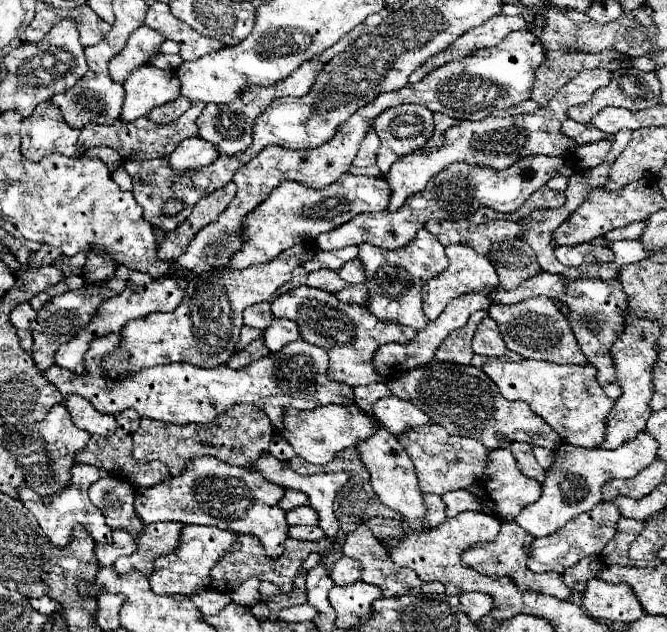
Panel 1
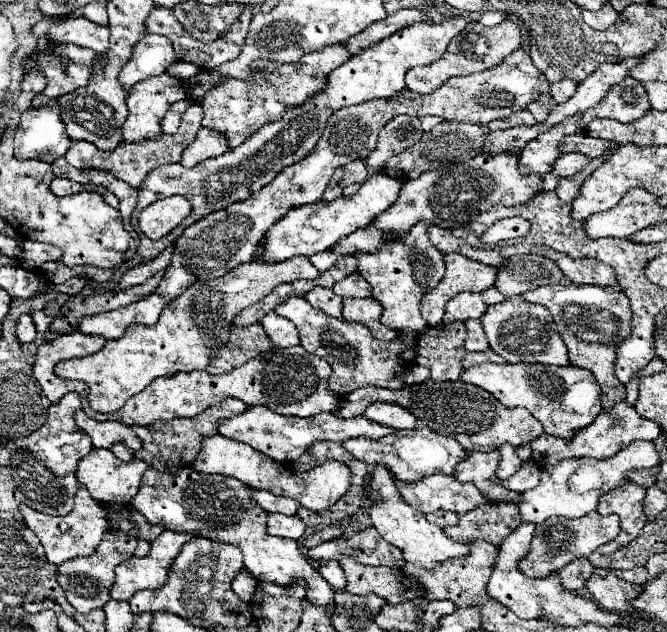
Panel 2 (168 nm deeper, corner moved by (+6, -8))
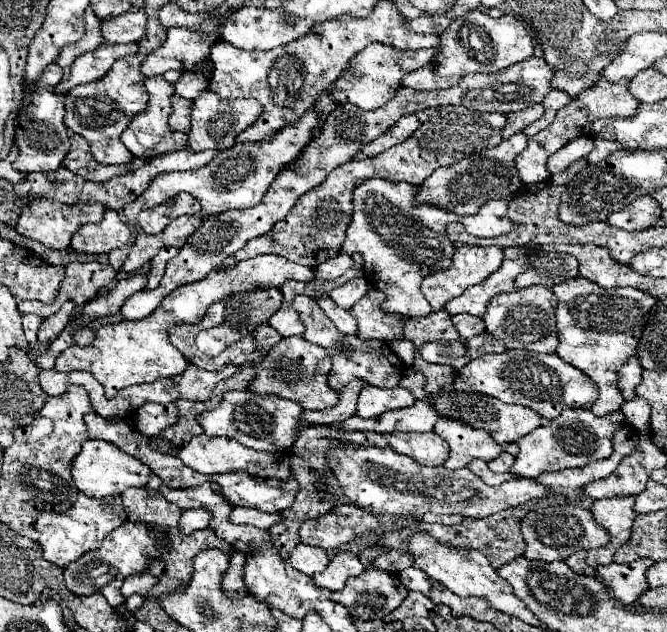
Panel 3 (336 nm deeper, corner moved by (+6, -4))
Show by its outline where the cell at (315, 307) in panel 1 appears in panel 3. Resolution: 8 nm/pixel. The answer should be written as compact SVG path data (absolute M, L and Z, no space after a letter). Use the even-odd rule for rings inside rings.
M298 295L292 305L300 313L300 319L306 327L304 339L310 343L318 343L334 359L334 369L328 375L328 383L332 389L340 391L352 379L360 379L360 381L364 381L368 385L376 385L376 387L398 387L402 373L404 373L404 365L400 363L400 359L392 353L392 349L384 341L372 341L370 343L370 341L362 341L356 335L340 333L336 329L336 325L322 313L322 309L318 307L318 301L312 297Z

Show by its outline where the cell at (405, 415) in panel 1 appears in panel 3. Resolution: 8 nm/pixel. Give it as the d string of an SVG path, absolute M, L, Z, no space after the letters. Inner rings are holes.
M366 385L358 395L356 415L364 417L364 419L378 417L378 415L392 411L392 409L410 407L410 403L414 403L414 397L404 387L380 389L380 387L374 387L374 385Z

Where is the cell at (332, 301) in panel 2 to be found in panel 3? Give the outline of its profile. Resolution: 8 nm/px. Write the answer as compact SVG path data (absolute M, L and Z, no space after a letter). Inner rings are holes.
M320 297L318 299L318 305L322 307L322 311L326 313L326 317L330 317L334 321L334 325L338 327L340 333L346 333L346 335L356 335L358 327L356 327L356 319L350 311L338 307L330 297Z

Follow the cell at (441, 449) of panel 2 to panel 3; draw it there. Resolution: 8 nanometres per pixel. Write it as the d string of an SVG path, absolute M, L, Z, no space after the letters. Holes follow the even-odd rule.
M342 431L338 435L342 443L390 447L402 455L412 457L424 465L444 465L448 459L448 443L444 443L434 431L428 433L374 433L374 431Z

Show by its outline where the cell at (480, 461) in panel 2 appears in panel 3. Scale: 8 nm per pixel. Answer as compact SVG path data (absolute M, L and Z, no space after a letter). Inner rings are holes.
M440 417L434 425L434 433L442 437L450 445L450 455L444 463L446 469L466 467L472 459L492 461L496 459L504 447L494 443L492 435L482 429L474 429L460 419Z

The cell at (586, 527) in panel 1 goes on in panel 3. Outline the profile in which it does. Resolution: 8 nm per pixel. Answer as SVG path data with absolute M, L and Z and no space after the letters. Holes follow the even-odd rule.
M552 503L552 505L544 505L544 507L536 507L532 511L528 511L522 519L520 519L520 529L526 541L526 559L538 559L538 561L556 561L556 559L566 559L576 551L582 549L596 549L596 547L604 547L610 541L610 535L604 527L600 527L594 519L594 515L590 513L590 509L582 507L582 505L570 505L570 503Z

